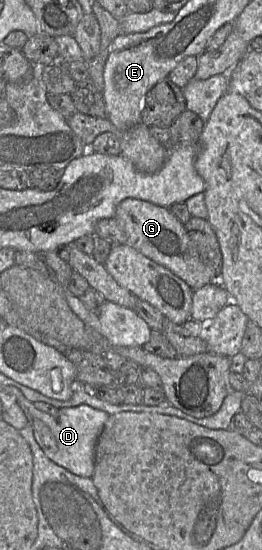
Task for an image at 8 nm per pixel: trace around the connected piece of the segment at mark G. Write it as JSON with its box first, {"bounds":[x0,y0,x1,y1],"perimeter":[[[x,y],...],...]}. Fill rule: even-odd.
{"bounds":[114,198,217,290],"perimeter":[[[126,198],[118,204],[114,219],[125,232],[127,245],[169,269],[193,290],[217,282],[214,272],[201,261],[184,224],[168,208],[135,198]]]}

